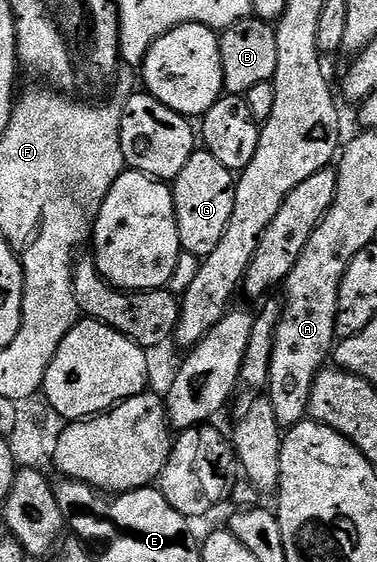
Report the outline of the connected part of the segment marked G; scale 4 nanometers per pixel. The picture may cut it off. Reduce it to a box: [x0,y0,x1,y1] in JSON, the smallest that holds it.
[171,149,234,257]

